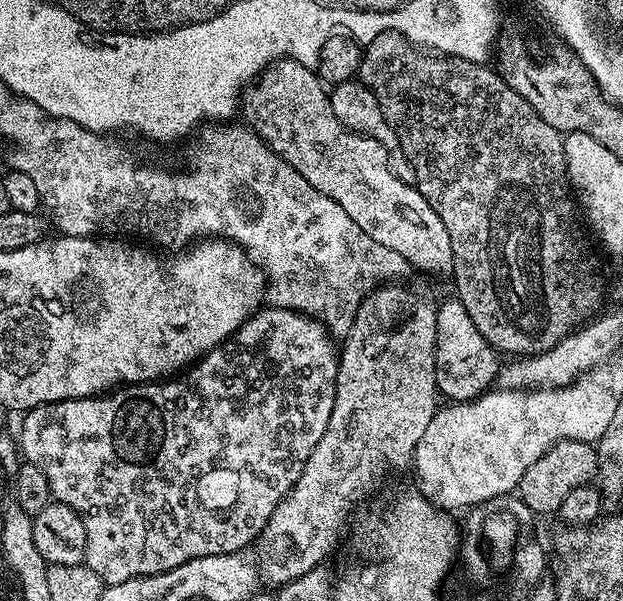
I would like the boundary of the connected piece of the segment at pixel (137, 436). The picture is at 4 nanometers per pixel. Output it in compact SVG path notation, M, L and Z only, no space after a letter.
M273 305L263 306L256 311L249 319L244 321L244 325L240 325L231 338L226 342L214 347L203 355L197 363L193 364L189 369L183 370L181 373L175 374L173 377L163 378L161 381L151 381L149 383L132 383L129 385L119 386L117 389L111 390L109 393L99 393L89 395L83 399L65 399L64 401L56 401L55 403L45 403L39 407L33 407L31 411L25 412L21 416L22 419L22 439L20 435L20 451L24 456L25 462L34 463L42 469L48 477L48 485L50 486L51 496L59 503L67 503L72 509L76 509L76 513L84 521L84 533L86 534L86 562L85 564L96 573L98 578L102 579L103 584L109 585L119 583L120 581L128 581L135 579L141 575L159 575L165 571L176 569L180 565L184 565L188 561L192 561L196 557L212 557L213 555L233 555L241 552L241 547L246 547L257 540L258 535L264 529L264 525L268 525L268 517L272 517L272 513L282 500L286 498L292 488L296 485L296 481L300 477L300 473L306 467L308 457L312 457L312 449L316 449L316 441L320 441L320 437L324 437L324 429L328 429L328 421L332 417L332 405L336 397L336 377L338 376L338 361L340 358L339 348L334 347L335 340L329 331L318 319L302 314L301 311L289 311L287 307L275 307Z

